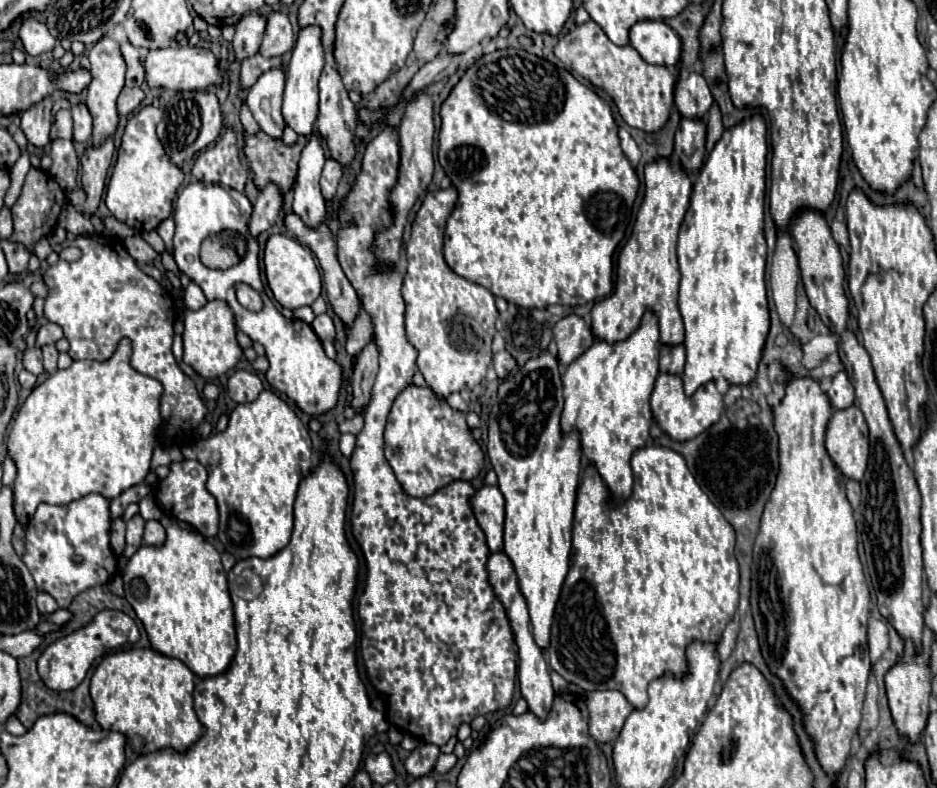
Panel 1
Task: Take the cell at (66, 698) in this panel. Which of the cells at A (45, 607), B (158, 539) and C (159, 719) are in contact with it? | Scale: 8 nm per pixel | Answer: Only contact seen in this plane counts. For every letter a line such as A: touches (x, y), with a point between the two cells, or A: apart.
A: apart
B: apart
C: touches (93, 710)

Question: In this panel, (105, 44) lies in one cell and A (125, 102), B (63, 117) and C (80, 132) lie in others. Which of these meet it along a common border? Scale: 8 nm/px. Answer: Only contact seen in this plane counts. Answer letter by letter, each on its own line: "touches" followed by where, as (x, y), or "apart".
A: touches (117, 100)
B: apart
C: touches (92, 122)

